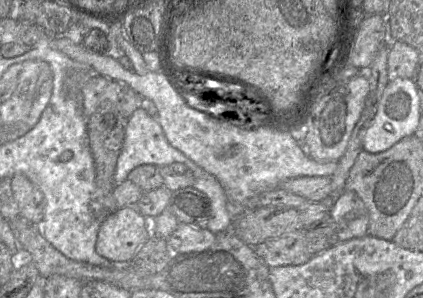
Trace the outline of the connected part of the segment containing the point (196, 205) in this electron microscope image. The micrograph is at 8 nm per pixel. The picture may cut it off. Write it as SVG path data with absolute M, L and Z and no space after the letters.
M192 186L173 191L166 209L176 216L179 223L207 229L210 218L208 198Z

